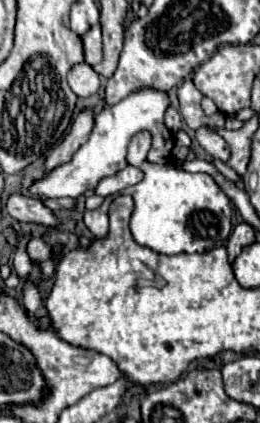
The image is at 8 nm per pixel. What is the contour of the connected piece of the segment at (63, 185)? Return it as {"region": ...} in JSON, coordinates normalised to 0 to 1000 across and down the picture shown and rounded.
{"region":[[[542,208],[435,251],[404,251],[365,279],[365,298],[342,317],[342,331],[288,359],[281,378],[212,397],[196,411],[165,416],[158,426],[127,430],[127,440],[112,444],[119,459],[150,459],[158,468],[242,468],[242,463],[296,468],[327,449],[365,449],[396,421],[435,416],[488,392],[481,369],[488,369],[496,331],[504,331],[504,322],[519,322],[542,307],[573,307],[588,317],[573,383],[642,388],[658,378],[658,355],[673,340],[665,312],[642,307],[642,298],[635,298],[635,260],[650,255],[650,246],[658,246],[658,236],[635,213]]]}

